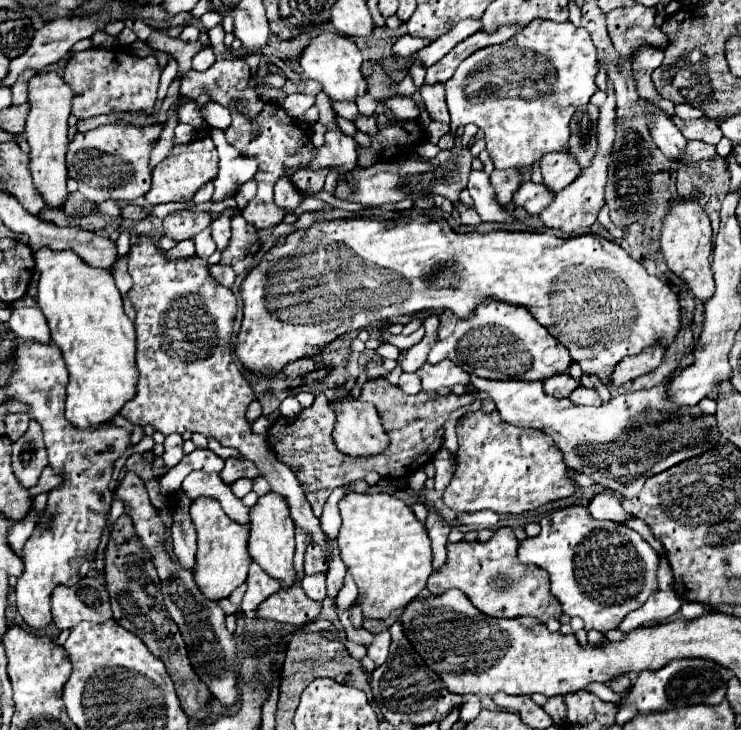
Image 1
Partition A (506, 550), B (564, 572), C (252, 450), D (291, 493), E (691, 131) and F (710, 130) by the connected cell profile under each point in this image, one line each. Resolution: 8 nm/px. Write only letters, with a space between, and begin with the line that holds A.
A
B
C D
E F

